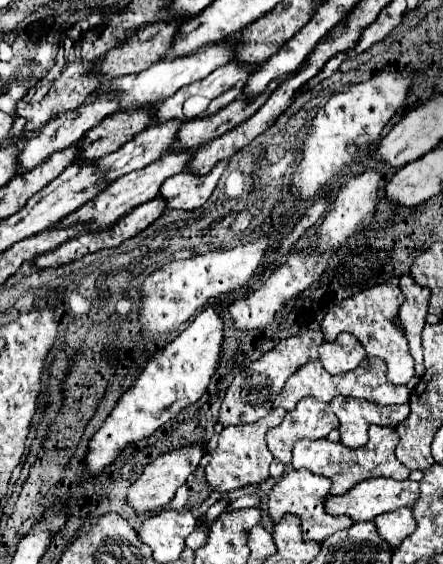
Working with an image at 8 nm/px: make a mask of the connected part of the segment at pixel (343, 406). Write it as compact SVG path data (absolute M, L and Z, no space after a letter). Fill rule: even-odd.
M339 395L329 405L341 423L339 425L341 443L349 449L359 449L361 445L367 443L369 425L377 423L395 427L409 415L409 403L381 407L377 403L369 403L367 399L353 399Z

